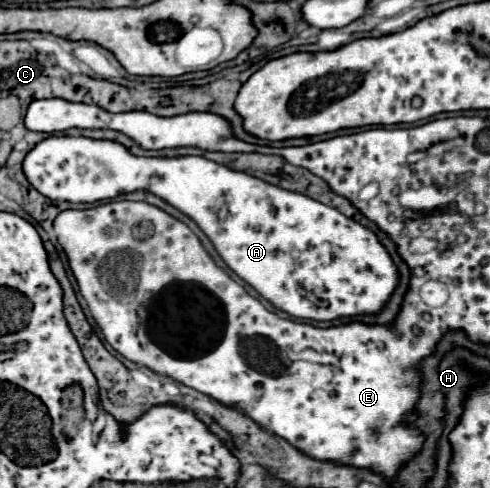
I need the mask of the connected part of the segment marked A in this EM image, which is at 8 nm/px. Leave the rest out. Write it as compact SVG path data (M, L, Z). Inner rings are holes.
M47 137L37 143L23 161L23 171L47 199L93 203L113 199L137 189L151 191L181 213L189 215L209 237L221 259L230 269L279 311L297 319L333 321L339 317L377 315L399 285L399 269L377 235L361 223L345 217L337 209L317 203L307 195L281 191L271 183L261 183L251 175L241 175L225 165L205 157L135 157L113 141L95 141L87 137Z

